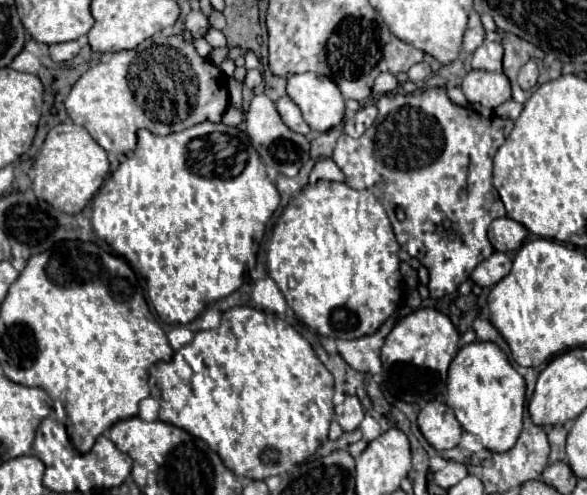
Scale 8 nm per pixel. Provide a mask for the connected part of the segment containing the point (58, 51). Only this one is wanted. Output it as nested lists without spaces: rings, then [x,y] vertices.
[[[67,41],[67,43],[57,43],[57,45],[51,45],[49,47],[49,55],[55,63],[65,63],[65,61],[71,61],[77,53],[81,51],[79,43],[77,41]]]

